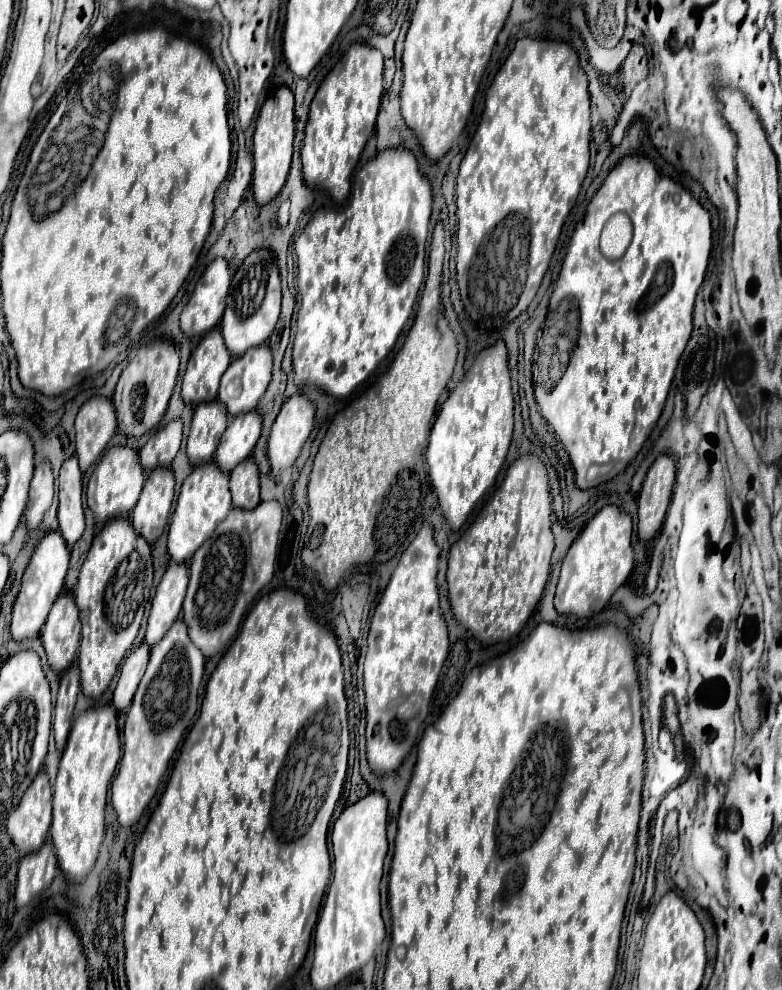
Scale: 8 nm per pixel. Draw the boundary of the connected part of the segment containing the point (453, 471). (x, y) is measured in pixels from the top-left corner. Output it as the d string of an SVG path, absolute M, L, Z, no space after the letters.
M498 341L476 357L470 371L444 401L428 439L428 475L452 531L460 529L474 505L496 483L512 441L512 413L514 397L508 371L508 349Z

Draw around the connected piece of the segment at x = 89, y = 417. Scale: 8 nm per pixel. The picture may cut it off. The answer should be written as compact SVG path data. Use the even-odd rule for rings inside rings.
M106 397L88 399L76 415L76 457L86 471L106 449L116 431L114 405Z

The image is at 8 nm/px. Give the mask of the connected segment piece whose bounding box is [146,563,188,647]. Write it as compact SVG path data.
M172 563L166 569L156 589L156 597L152 601L148 627L146 627L146 643L150 647L156 645L172 627L172 623L178 619L182 601L186 597L186 587L188 587L188 567Z

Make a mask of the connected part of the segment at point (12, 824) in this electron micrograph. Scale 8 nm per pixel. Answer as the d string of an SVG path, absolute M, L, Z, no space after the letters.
M44 769L32 781L30 789L26 789L20 805L8 815L6 823L6 833L22 857L44 845L52 823L52 789Z

